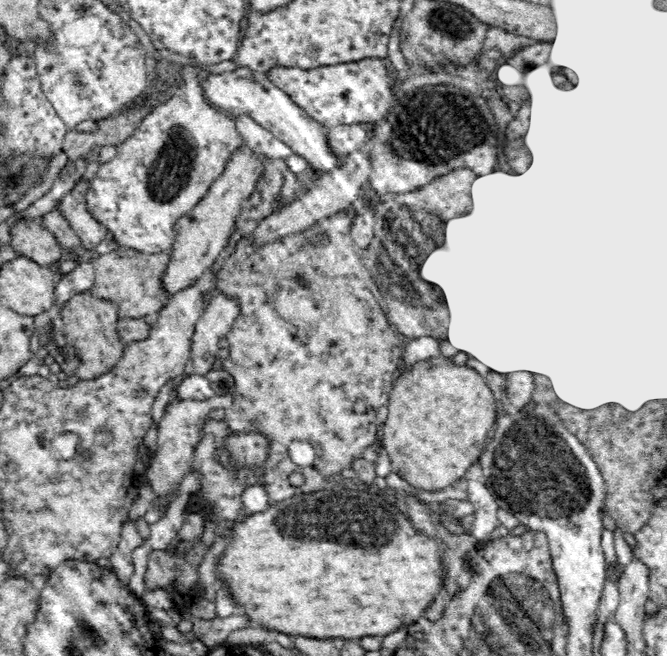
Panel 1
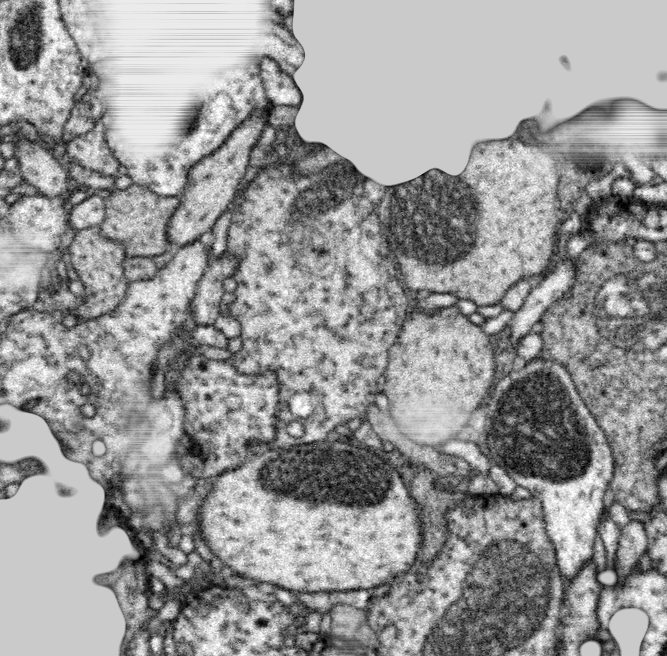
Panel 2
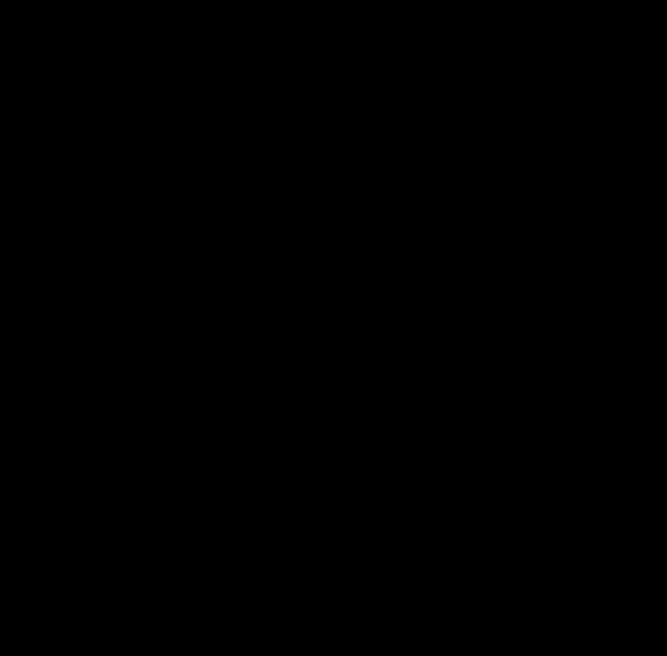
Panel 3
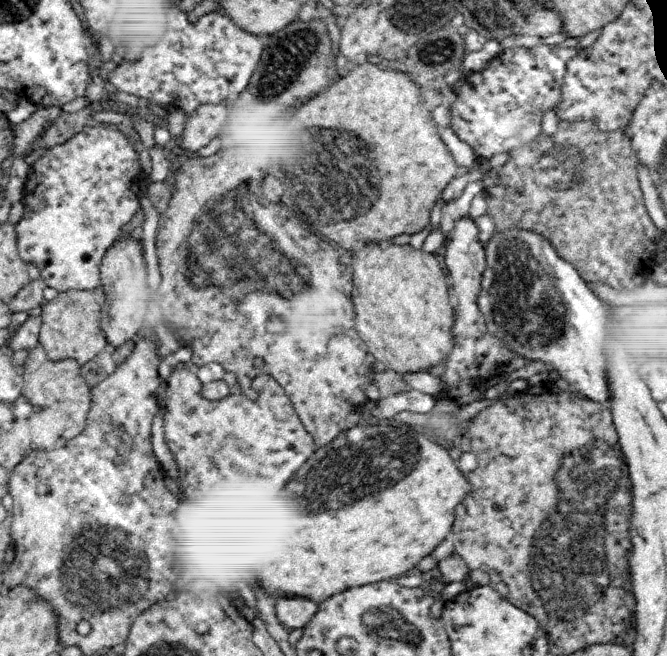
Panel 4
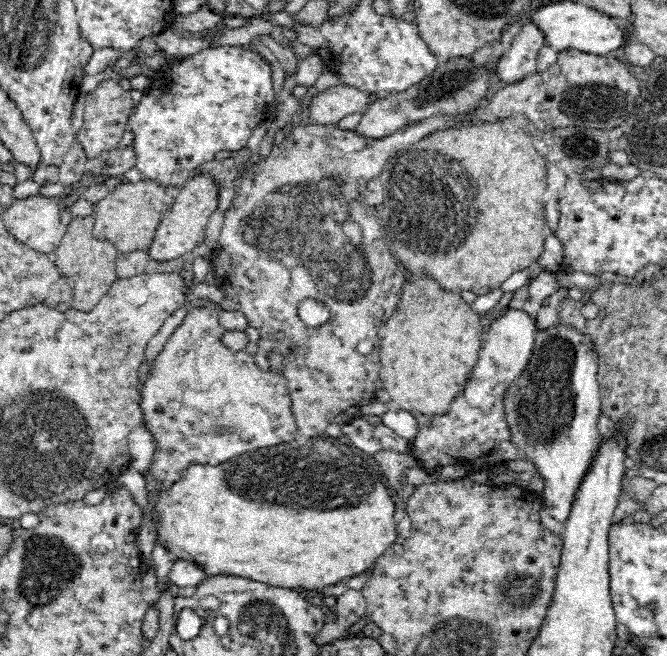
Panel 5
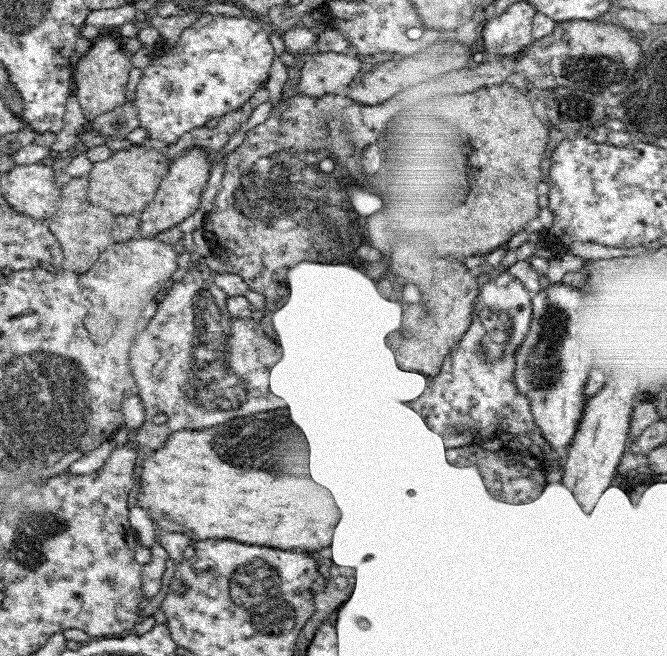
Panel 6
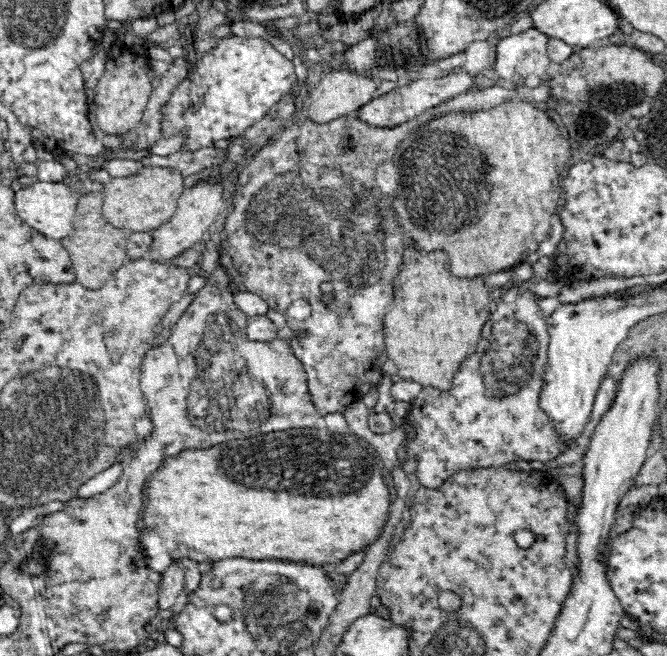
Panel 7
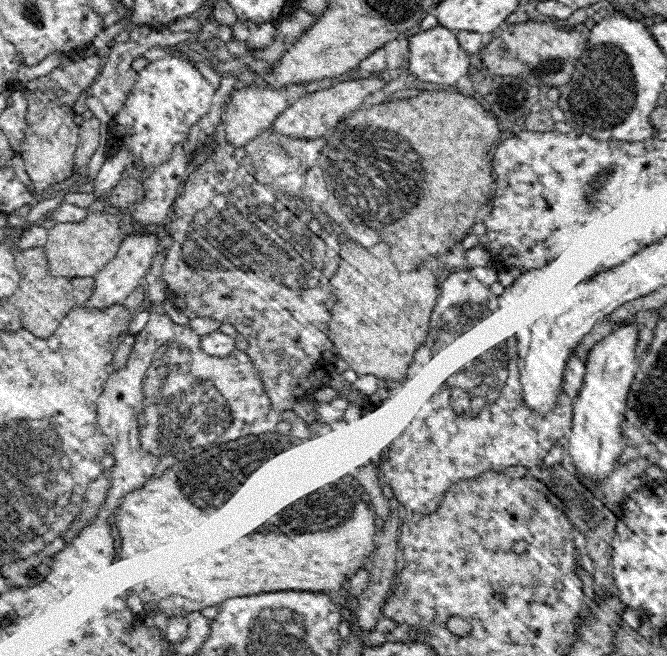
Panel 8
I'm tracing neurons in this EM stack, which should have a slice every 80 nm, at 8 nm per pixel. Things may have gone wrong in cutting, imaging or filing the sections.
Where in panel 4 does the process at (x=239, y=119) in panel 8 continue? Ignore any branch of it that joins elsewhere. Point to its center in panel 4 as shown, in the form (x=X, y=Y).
(x=202, y=127)

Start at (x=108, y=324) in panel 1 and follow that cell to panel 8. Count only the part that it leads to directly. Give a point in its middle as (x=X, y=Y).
(x=43, y=301)

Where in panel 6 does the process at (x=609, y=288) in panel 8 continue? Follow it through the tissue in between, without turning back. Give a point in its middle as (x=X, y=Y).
(x=551, y=367)

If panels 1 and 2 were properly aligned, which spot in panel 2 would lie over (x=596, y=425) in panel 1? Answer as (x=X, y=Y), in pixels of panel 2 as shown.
(x=599, y=394)

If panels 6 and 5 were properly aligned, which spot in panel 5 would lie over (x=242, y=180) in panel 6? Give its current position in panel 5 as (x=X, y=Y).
(x=245, y=214)

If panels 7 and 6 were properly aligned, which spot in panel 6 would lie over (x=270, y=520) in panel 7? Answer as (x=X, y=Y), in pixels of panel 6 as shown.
(x=256, y=500)

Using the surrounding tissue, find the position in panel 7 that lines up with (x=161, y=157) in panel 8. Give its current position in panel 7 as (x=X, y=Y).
(x=234, y=125)

